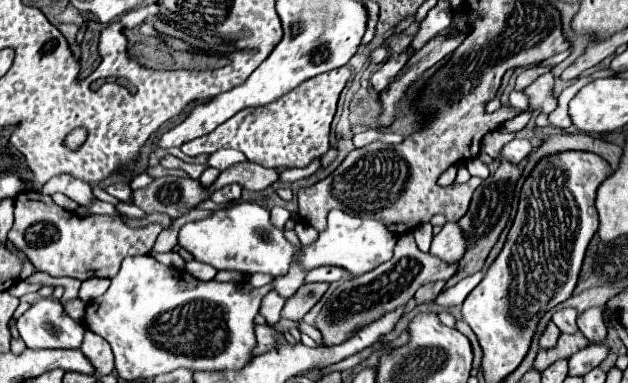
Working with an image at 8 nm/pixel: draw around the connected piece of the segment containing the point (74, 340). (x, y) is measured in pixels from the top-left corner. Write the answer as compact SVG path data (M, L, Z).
M42 298L16 320L16 328L32 350L44 348L80 348L84 326L72 320L62 304L52 298Z

